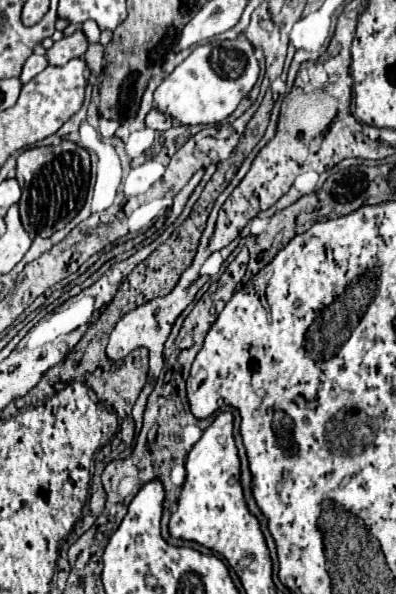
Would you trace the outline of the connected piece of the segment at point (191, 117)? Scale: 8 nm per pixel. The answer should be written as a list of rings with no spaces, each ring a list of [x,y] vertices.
[[[242,34],[234,40],[212,40],[198,46],[170,76],[164,78],[154,92],[154,106],[158,112],[172,116],[180,124],[218,124],[228,118],[252,90],[258,72],[260,66],[254,56],[254,46]]]

